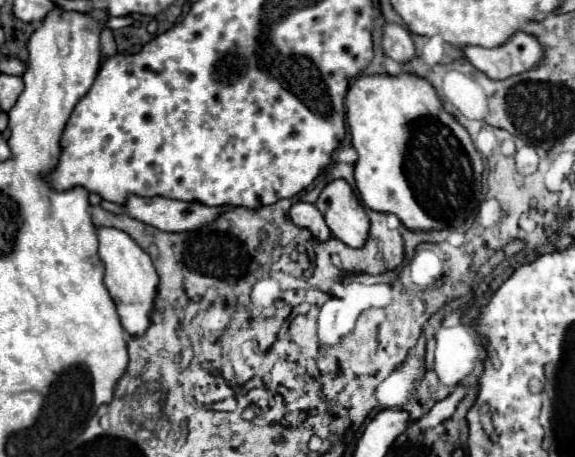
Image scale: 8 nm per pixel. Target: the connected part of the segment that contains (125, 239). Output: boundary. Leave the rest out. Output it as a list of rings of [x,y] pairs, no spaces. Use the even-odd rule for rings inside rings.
[[[98,227],[98,255],[104,263],[104,285],[116,303],[122,327],[130,335],[142,335],[150,325],[150,311],[154,307],[158,275],[152,265],[152,259],[144,249],[140,249],[132,237],[114,227]]]

